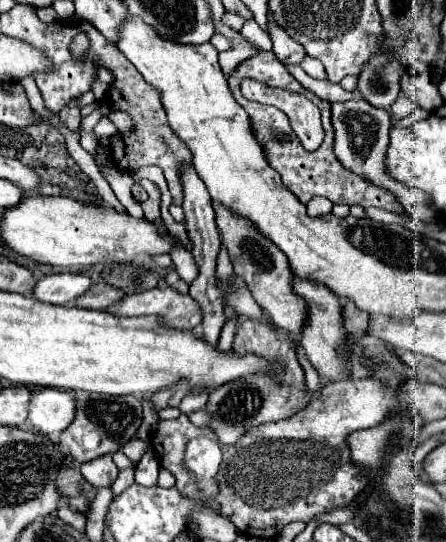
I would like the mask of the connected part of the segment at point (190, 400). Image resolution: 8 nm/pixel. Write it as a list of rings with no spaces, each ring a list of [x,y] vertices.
[[[203,392],[203,394],[187,394],[187,396],[181,400],[179,410],[181,410],[183,414],[191,414],[191,412],[195,412],[195,410],[201,410],[201,408],[205,406],[205,402],[207,402],[207,392]]]

